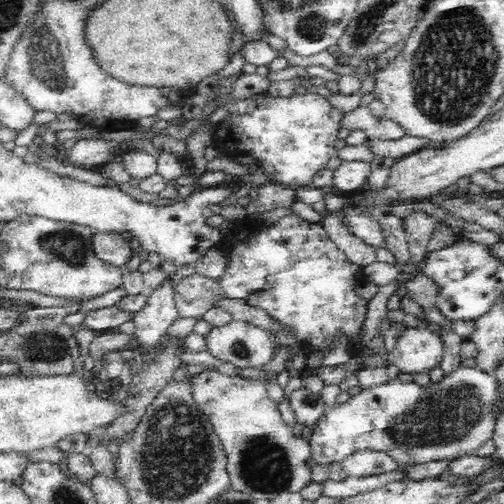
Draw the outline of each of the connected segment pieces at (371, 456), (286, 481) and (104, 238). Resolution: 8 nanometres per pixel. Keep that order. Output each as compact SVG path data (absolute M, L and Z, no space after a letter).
M362 450L353 452L340 462L347 476L364 478L364 476L378 476L384 472L397 469L397 462L392 455L384 451Z
M204 369L190 377L194 400L209 418L226 451L229 488L269 500L284 492L299 493L312 484L315 463L310 458L308 441L295 435L282 418L279 403L268 395L269 385L264 380L224 375L214 369Z
M96 231L92 246L99 259L120 269L130 262L134 254L126 235L117 232Z

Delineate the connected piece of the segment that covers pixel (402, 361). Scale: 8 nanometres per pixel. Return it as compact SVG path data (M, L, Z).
M404 327L397 343L388 353L388 363L408 374L430 374L440 366L444 356L444 341L434 327Z

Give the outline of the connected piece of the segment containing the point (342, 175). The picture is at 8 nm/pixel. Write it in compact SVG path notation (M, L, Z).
M359 160L344 162L333 172L333 191L350 195L366 184L371 174L371 164Z

